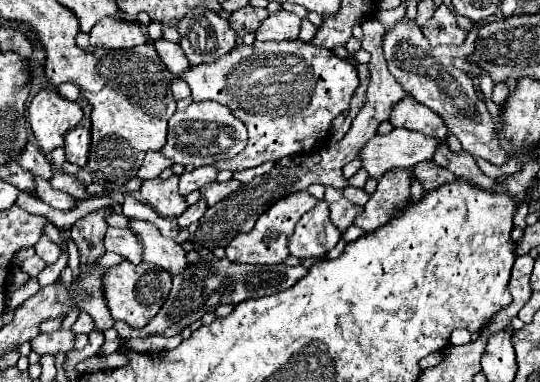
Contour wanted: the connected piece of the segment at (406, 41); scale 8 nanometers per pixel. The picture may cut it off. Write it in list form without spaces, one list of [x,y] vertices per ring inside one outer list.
[[[407,21],[407,23],[397,23],[385,31],[383,51],[389,65],[389,73],[405,87],[409,95],[413,95],[419,103],[441,115],[449,131],[461,141],[463,151],[501,167],[509,161],[509,157],[495,137],[496,125],[485,105],[477,99],[473,89],[473,79],[467,73],[453,67],[455,57],[463,57],[473,51],[475,39],[477,39],[477,27],[469,31],[467,43],[459,47],[431,47],[421,29],[413,21]]]

